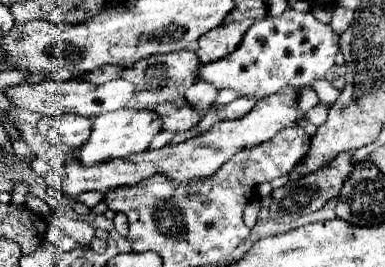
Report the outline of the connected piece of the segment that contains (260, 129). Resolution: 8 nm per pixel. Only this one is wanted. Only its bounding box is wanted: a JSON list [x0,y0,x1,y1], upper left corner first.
[63,86,307,196]

